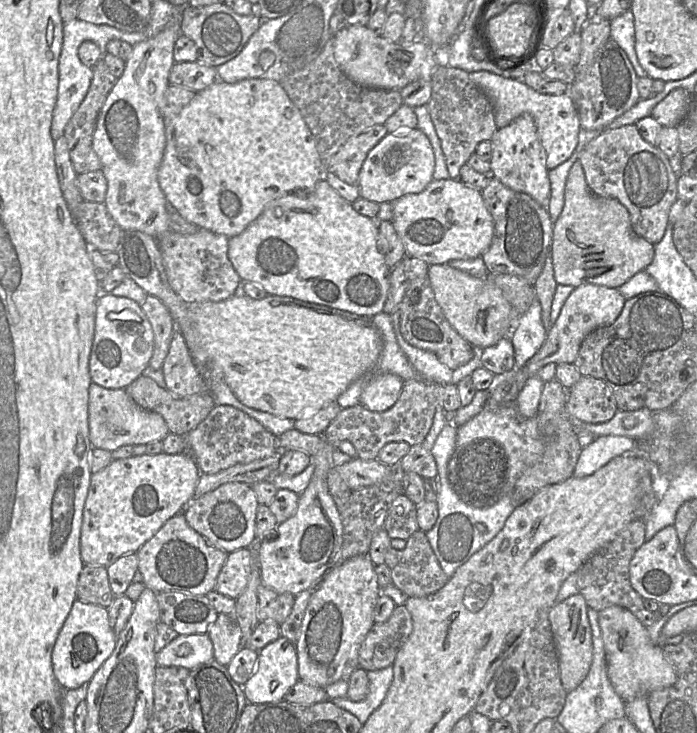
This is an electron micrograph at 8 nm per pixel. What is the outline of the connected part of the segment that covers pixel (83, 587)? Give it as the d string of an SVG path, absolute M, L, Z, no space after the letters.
M84 564L77 582L76 596L83 602L107 608L114 599L107 568Z

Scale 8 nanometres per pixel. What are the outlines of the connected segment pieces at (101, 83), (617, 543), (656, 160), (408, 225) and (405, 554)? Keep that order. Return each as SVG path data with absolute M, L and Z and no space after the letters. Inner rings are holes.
M99 60L93 69L93 80L81 105L71 117L64 129L64 136L68 142L68 149L74 170L77 174L101 170L102 164L99 156L93 149L93 134L96 128L98 116L106 101L107 96L116 85L118 78L115 77L104 60Z
M641 518L634 519L613 540L591 554L574 573L577 574L579 593L590 608L601 611L612 605L621 606L631 611L646 628L649 628L660 618L660 613L650 612L644 607L644 599L634 590L630 581L630 562L645 542L644 522Z
M628 124L615 129L604 129L584 147L578 160L582 164L591 191L598 196L617 199L628 210L634 232L653 245L659 243L668 225L670 209L678 199L679 174L673 171L670 158L657 145L645 141L635 124Z
M433 179L420 193L409 193L391 202L393 226L405 247L406 256L419 258L428 265L445 264L455 259L472 259L483 255L494 236L494 220L485 206L481 190L460 179Z
M417 530L407 540L403 550L391 546L385 554L385 564L391 572L392 584L408 598L427 597L441 589L448 581L423 531Z

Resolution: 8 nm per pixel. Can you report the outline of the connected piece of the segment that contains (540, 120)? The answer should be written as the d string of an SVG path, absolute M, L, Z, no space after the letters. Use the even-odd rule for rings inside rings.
M489 71L471 72L469 76L490 99L498 128L509 125L524 113L533 117L538 136L547 154L546 167L548 170L552 170L573 155L578 145L580 119L568 92L560 95L539 93L521 79L504 77Z

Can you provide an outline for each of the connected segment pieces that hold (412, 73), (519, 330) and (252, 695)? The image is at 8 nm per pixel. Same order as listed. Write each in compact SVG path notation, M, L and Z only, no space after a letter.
M347 25L335 35L334 58L341 71L358 85L385 90L399 90L417 80L431 81L437 55L426 41L393 42L375 34L365 25Z
M536 298L528 310L514 323L508 337L514 348L515 368L522 367L545 341L546 329L541 312L542 306Z
M280 636L259 651L255 671L243 689L248 703L277 703L298 680L296 644Z

